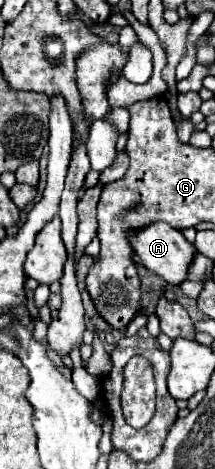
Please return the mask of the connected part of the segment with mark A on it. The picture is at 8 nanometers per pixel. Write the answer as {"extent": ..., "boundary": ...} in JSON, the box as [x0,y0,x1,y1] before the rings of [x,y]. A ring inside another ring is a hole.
{"extent":[126,222,192,284],"boundary":[[[152,222],[142,228],[126,230],[126,238],[134,250],[136,262],[146,266],[150,272],[164,278],[168,284],[182,284],[188,274],[188,262],[192,262],[192,244],[182,236],[180,230],[164,224],[164,222]]]}

